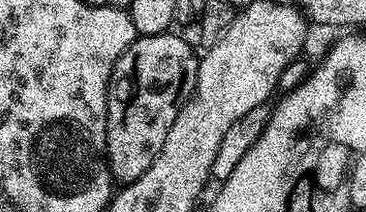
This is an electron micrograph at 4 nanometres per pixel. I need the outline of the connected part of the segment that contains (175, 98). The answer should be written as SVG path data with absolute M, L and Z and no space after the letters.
M141 35L118 57L108 83L106 113L106 152L113 180L133 183L162 153L166 133L178 117L184 104L196 89L196 74L200 68L198 55L180 35Z

